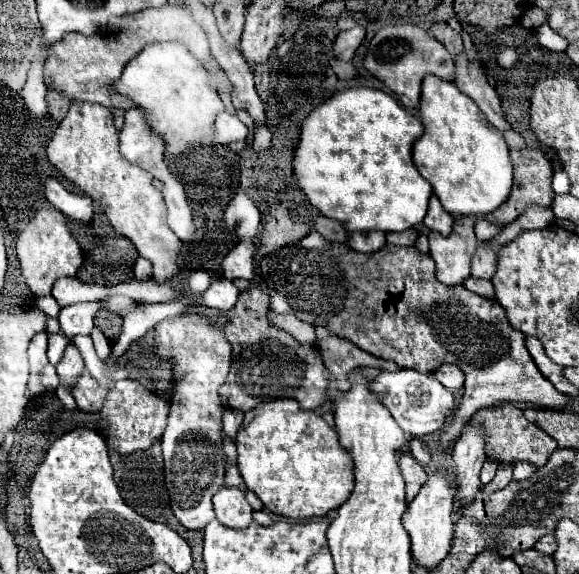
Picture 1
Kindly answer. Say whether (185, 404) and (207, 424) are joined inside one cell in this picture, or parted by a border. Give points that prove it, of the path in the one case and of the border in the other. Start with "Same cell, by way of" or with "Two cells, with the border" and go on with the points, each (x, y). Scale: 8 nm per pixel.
Same cell, by way of (193, 418)

